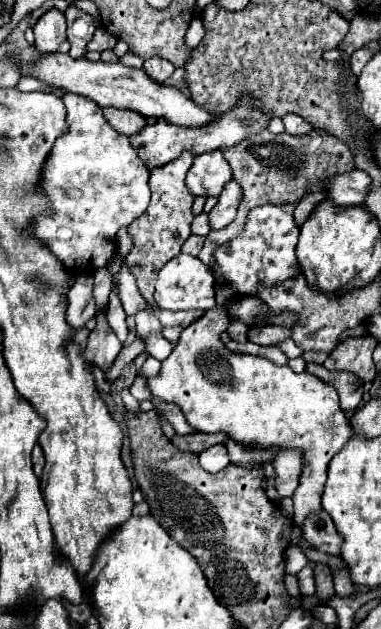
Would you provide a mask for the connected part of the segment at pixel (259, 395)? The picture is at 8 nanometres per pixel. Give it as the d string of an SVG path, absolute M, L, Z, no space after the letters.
M219 306L207 310L199 320L195 320L191 326L187 326L179 342L175 344L173 352L161 362L159 374L155 378L147 378L147 388L153 398L159 398L163 402L179 406L185 420L197 430L197 432L227 432L233 440L245 444L245 446L279 446L279 448L305 448L305 462L303 462L303 474L299 480L299 488L293 494L293 518L297 526L303 526L303 520L321 510L321 494L327 480L327 464L333 458L335 452L339 452L355 434L349 418L339 408L337 392L333 392L333 386L319 386L319 380L311 376L309 372L295 374L289 366L277 366L269 358L241 354L241 352L229 352L225 344L221 342L223 324L225 324L227 312Z

